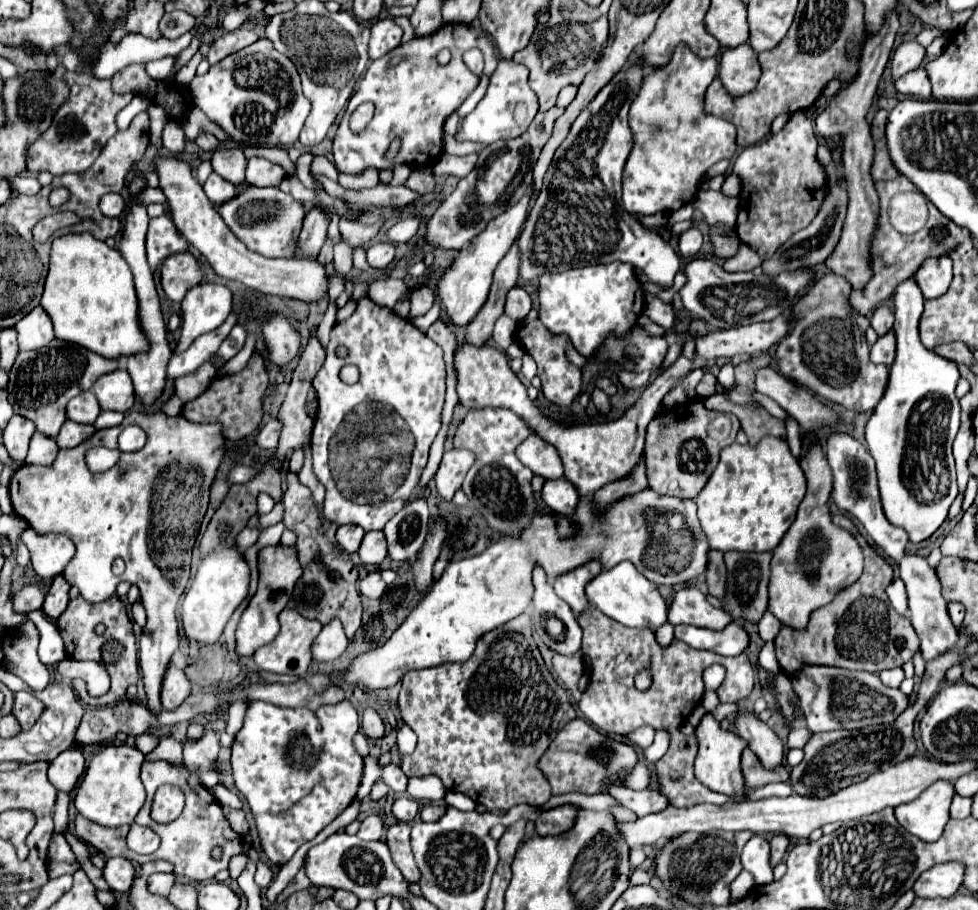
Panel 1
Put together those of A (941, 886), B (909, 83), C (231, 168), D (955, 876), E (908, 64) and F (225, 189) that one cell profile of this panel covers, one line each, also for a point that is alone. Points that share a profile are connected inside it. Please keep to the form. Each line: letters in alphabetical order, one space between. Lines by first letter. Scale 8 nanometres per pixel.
A D
B
C
E
F

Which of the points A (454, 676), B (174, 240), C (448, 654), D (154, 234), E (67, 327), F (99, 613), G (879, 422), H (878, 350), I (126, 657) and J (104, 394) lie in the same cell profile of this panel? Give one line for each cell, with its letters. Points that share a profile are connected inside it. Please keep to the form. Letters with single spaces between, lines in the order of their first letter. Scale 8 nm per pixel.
A
B D
C
E
F I
G
H
J

